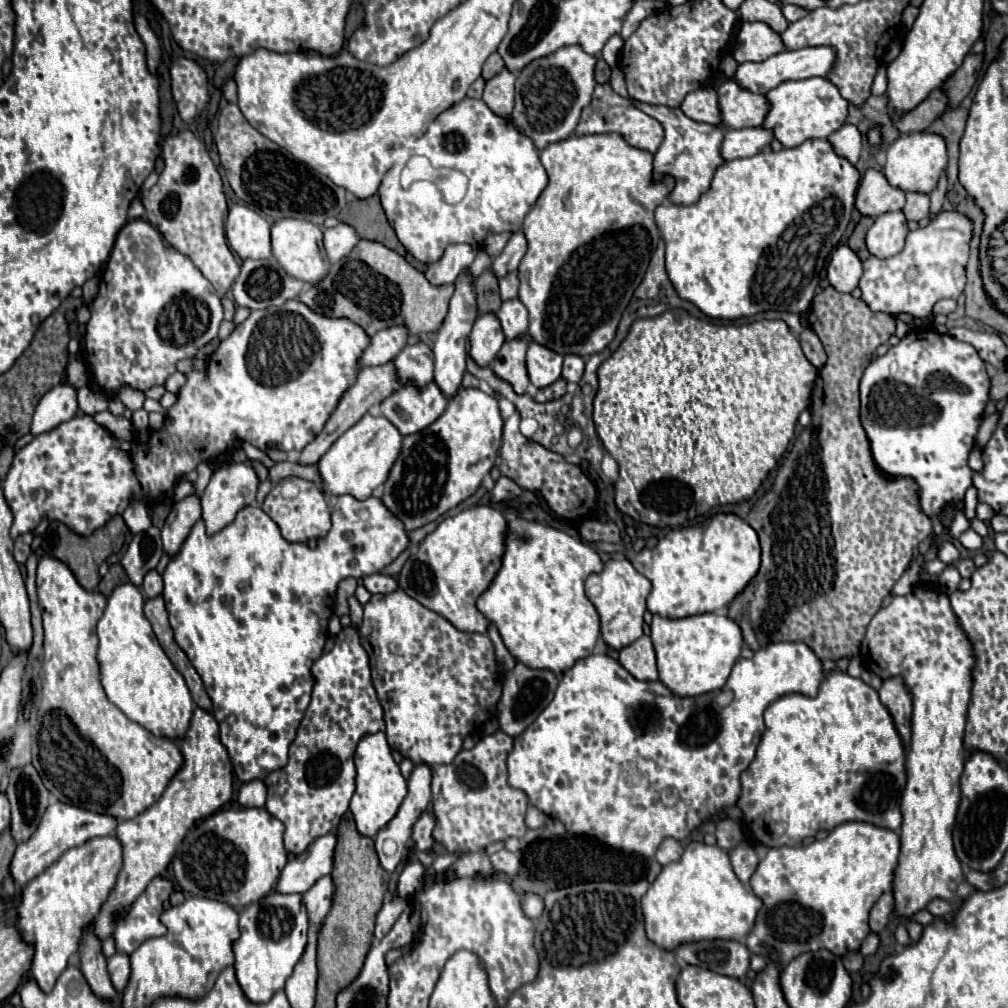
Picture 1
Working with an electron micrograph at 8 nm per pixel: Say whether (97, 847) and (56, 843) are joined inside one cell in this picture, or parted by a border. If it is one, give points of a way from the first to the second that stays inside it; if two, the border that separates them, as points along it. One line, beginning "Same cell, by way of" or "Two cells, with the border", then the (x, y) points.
Two cells, with the border (53, 863), (58, 861), (65, 851), (73, 847), (80, 847), (89, 839), (93, 839), (93, 837), (104, 837), (105, 835), (112, 834)

